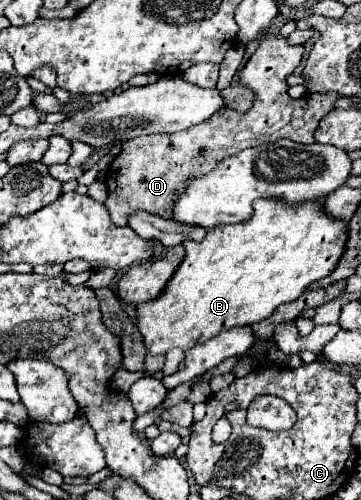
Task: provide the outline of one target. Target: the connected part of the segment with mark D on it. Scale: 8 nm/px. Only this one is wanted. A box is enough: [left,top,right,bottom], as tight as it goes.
[105,33,339,227]

